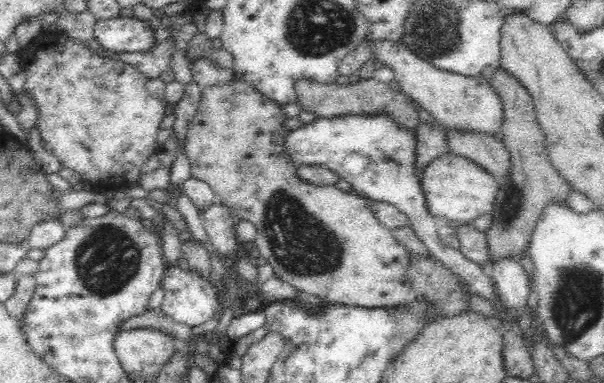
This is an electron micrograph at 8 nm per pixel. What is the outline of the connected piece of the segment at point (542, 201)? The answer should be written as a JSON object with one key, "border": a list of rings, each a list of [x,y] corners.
{"border":[[[497,68],[490,79],[491,87],[500,96],[504,108],[501,132],[503,144],[510,154],[510,173],[498,179],[490,228],[485,231],[488,244],[489,266],[500,259],[514,257],[520,261],[526,255],[536,223],[544,209],[552,203],[563,205],[573,190],[568,180],[554,169],[548,155],[546,135],[537,120],[533,98],[516,77]]]}

